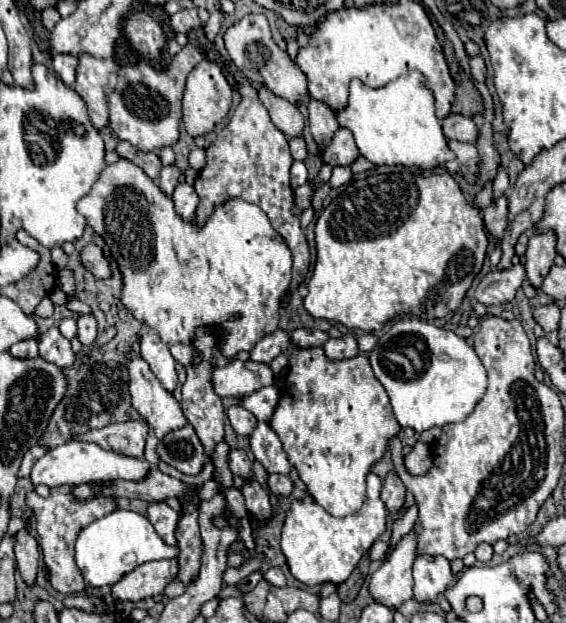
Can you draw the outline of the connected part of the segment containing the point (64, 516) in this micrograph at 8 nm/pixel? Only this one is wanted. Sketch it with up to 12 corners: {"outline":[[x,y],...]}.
{"outline":[[29,491],[51,587],[83,593],[75,541],[83,527],[117,509],[115,497],[77,499]]}

